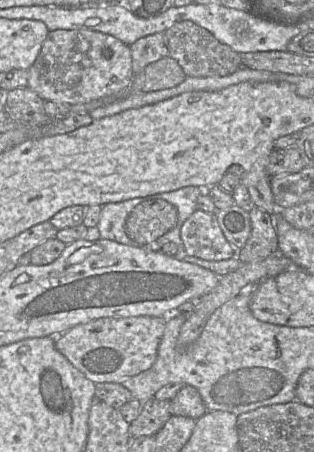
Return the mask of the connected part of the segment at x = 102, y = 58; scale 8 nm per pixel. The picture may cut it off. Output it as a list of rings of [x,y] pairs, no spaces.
[[[88,29],[49,31],[28,73],[29,89],[45,101],[68,105],[89,103],[129,90],[134,76],[129,46],[111,35]]]

